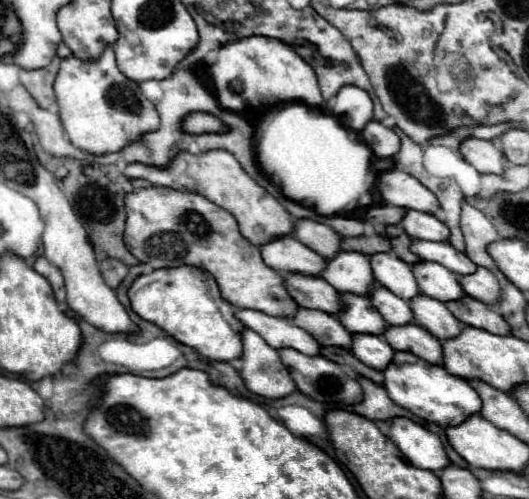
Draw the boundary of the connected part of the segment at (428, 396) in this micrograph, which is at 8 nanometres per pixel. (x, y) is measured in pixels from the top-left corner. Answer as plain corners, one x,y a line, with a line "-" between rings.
396,352
392,364
384,370
384,378
386,378
384,388
398,406
438,426
458,426
470,416
478,414
482,408
482,398
470,386
470,382
452,376
450,372
446,372
444,366
426,364
422,358
410,352

